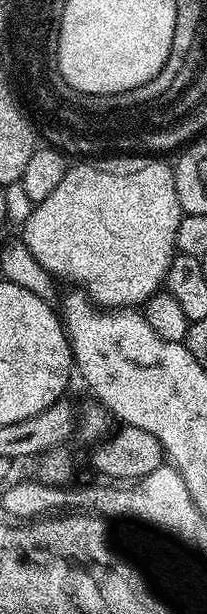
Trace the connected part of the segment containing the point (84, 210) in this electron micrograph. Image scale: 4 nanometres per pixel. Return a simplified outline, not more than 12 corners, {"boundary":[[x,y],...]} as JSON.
{"boundary":[[152,153],[69,166],[22,224],[101,309],[161,290],[182,218]]}

